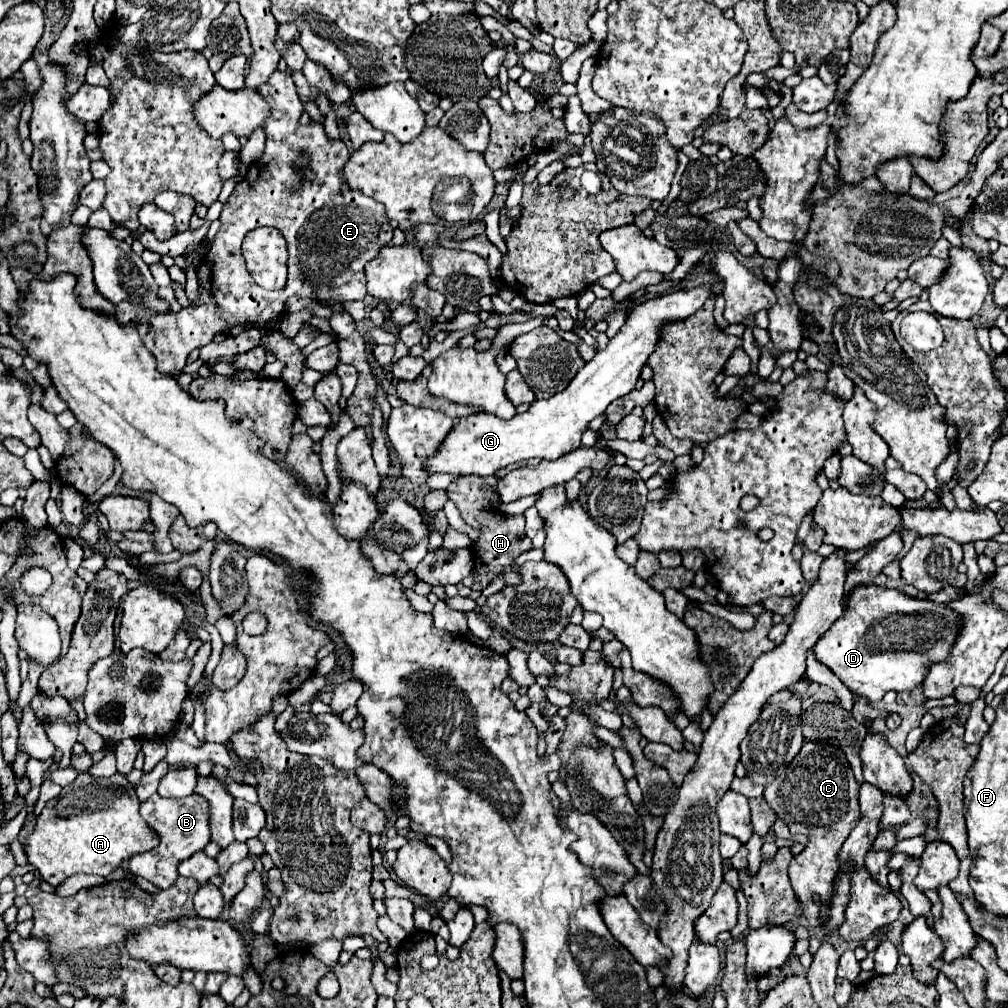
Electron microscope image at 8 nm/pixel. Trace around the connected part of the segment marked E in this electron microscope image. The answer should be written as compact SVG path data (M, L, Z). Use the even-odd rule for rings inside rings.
M276 70L276 74L258 88L258 94L270 104L270 118L264 122L266 148L262 156L250 164L246 178L226 200L220 212L222 226L216 240L198 264L196 274L202 304L182 308L178 314L168 316L152 314L148 308L140 308L138 316L134 316L134 308L128 308L128 302L116 306L118 322L138 330L142 344L156 358L156 368L172 378L182 374L188 354L212 342L218 332L240 334L258 322L280 320L286 300L290 296L306 298L306 288L316 288L314 292L320 300L364 300L364 266L392 240L392 226L388 224L384 206L360 190L352 190L344 180L342 168L350 158L346 144L342 140L330 140L322 124L312 122L302 126L298 122L302 102L292 76ZM256 226L278 228L286 238L288 282L284 290L262 290L252 282L244 266L240 246L246 232Z

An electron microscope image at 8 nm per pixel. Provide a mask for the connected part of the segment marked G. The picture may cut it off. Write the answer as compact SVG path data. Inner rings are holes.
M698 286L686 292L668 292L660 298L638 304L626 318L626 324L620 328L620 332L610 338L608 346L574 376L566 390L554 394L548 400L534 400L528 412L516 414L510 420L502 420L492 414L470 414L468 418L460 418L424 468L430 474L444 472L454 476L490 476L500 468L524 462L528 458L556 460L580 448L580 436L588 428L590 420L600 416L616 398L628 394L634 388L648 356L658 344L660 328L664 324L692 316L708 296L710 286Z

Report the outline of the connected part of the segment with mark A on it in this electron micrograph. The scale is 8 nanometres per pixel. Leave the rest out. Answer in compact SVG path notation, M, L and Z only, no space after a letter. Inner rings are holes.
M86 772L62 788L60 796L46 802L34 832L26 836L26 858L40 872L42 880L58 886L72 874L108 876L130 856L158 846L158 836L138 814L134 786L124 774L110 778L90 778Z

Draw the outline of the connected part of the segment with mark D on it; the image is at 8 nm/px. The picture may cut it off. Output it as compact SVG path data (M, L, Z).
M856 586L848 594L846 612L816 642L814 656L856 696L878 702L888 690L902 692L920 686L930 664L948 656L958 626L958 616L944 604L916 600L900 590Z

